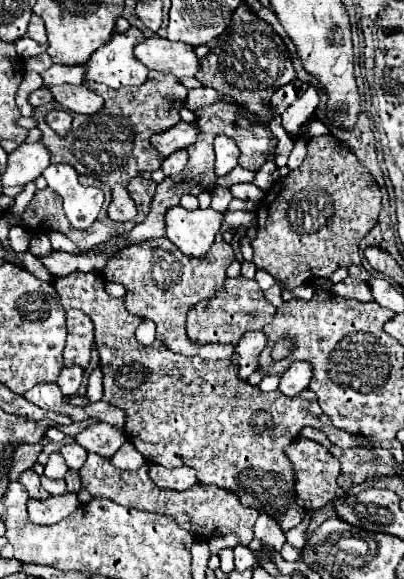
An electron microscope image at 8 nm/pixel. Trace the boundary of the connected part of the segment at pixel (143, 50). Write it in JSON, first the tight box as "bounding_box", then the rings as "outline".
{"bounding_box":[134,37,200,77],"outline":[[[148,37],[134,49],[136,57],[154,71],[170,71],[176,77],[194,77],[200,69],[198,57],[190,45],[172,43],[164,37]]]}

